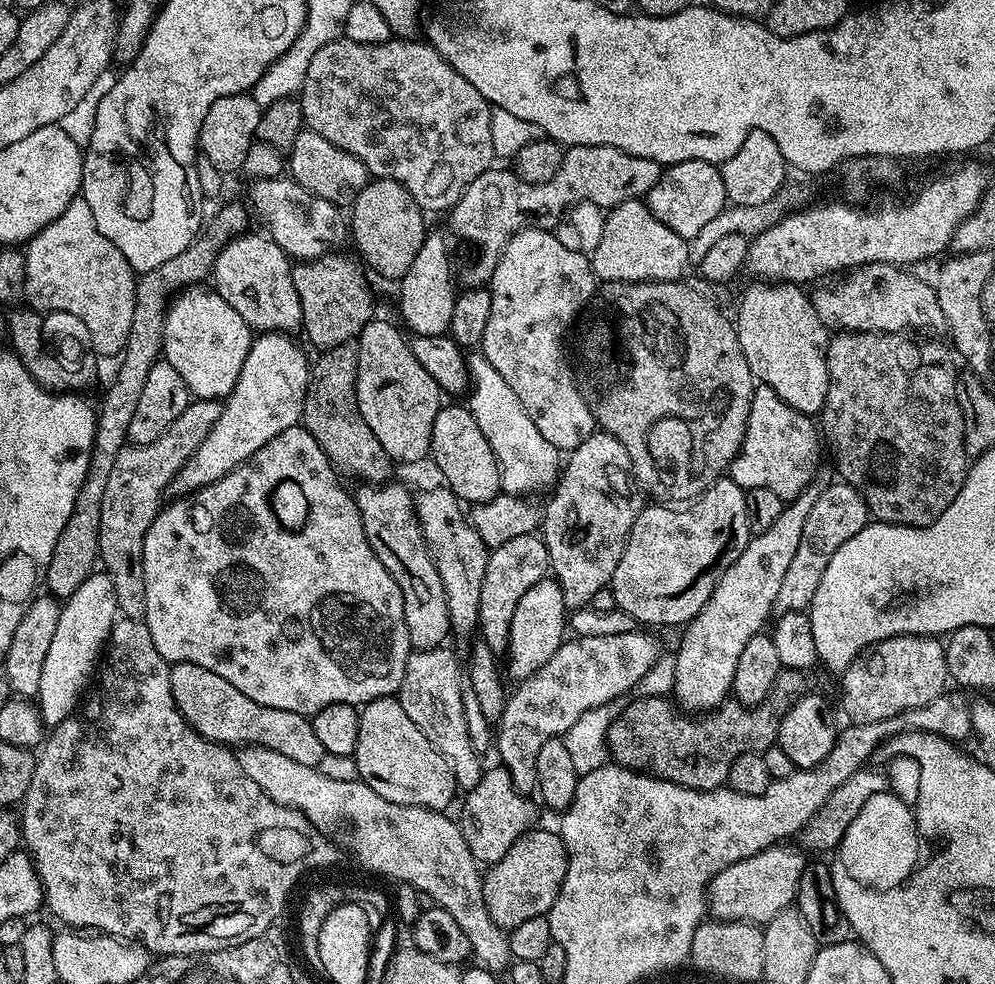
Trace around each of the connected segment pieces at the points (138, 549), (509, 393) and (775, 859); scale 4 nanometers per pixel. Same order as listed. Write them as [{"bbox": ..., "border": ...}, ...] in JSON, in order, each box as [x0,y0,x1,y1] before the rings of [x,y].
[{"bbox":[99,399,220,620],"border":[[[193,399],[174,418],[174,426],[162,434],[162,438],[154,438],[149,444],[129,443],[114,458],[114,467],[110,469],[110,478],[106,482],[106,494],[102,494],[102,522],[100,523],[100,554],[99,563],[103,571],[108,573],[110,582],[114,582],[114,598],[119,615],[125,620],[143,620],[146,614],[146,574],[144,573],[144,539],[159,514],[165,492],[172,487],[172,479],[188,465],[192,455],[204,444],[204,439],[214,430],[214,422],[218,422],[220,409],[219,400]]]},{"bbox":[466,354,562,497],"border":[[[483,354],[472,355],[467,357],[470,391],[466,396],[466,407],[474,422],[478,422],[478,430],[486,434],[486,442],[490,442],[490,450],[494,450],[494,458],[500,464],[501,489],[507,495],[522,497],[539,488],[551,489],[562,471],[560,449],[550,446],[550,442],[538,434],[538,426],[530,422],[522,402],[518,402],[518,394],[506,386],[506,378],[490,366]]]},{"bbox":[707,842,806,926],"border":[[[781,842],[758,854],[750,854],[750,858],[742,858],[742,862],[726,866],[726,870],[719,872],[708,883],[707,911],[718,920],[745,920],[748,924],[763,926],[770,923],[779,912],[793,907],[806,856],[799,847],[788,846]]]}]

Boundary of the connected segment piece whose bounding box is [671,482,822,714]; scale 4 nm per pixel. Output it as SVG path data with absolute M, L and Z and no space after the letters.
M813 482L805 486L802 494L785 503L782 514L778 514L778 522L774 522L770 530L755 533L749 539L746 550L742 550L722 578L718 578L718 586L706 606L702 606L700 613L683 629L680 649L674 652L676 669L671 691L683 711L689 714L710 712L729 699L738 657L750 638L765 631L764 619L776 608L782 578L786 578L786 570L790 570L794 550L798 550L798 541L802 538L802 526L806 526L806 518L820 497L822 488L818 485Z

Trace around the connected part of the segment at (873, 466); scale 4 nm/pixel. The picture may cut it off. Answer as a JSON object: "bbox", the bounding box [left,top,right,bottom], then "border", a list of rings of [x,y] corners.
{"bbox":[818,331,970,528],"border":[[[837,331],[828,342],[828,393],[824,409],[818,413],[818,424],[822,429],[825,441],[832,443],[832,456],[840,467],[839,479],[850,485],[866,502],[873,521],[881,524],[901,524],[907,528],[925,528],[934,523],[938,517],[958,498],[958,490],[962,490],[964,479],[968,477],[970,457],[964,449],[964,415],[958,406],[956,397],[957,369],[952,369],[948,361],[949,349],[935,344],[932,338],[913,338],[908,334],[895,332],[842,332]]]}

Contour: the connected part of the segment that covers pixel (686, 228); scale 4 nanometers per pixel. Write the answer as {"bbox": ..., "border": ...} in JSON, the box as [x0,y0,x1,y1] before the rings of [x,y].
{"bbox":[646,160,729,240],"border":[[[687,160],[665,167],[661,171],[658,182],[646,197],[648,209],[674,234],[678,234],[683,240],[692,240],[706,222],[718,218],[718,214],[729,203],[726,189],[722,184],[722,174],[719,167],[705,160]]]}

